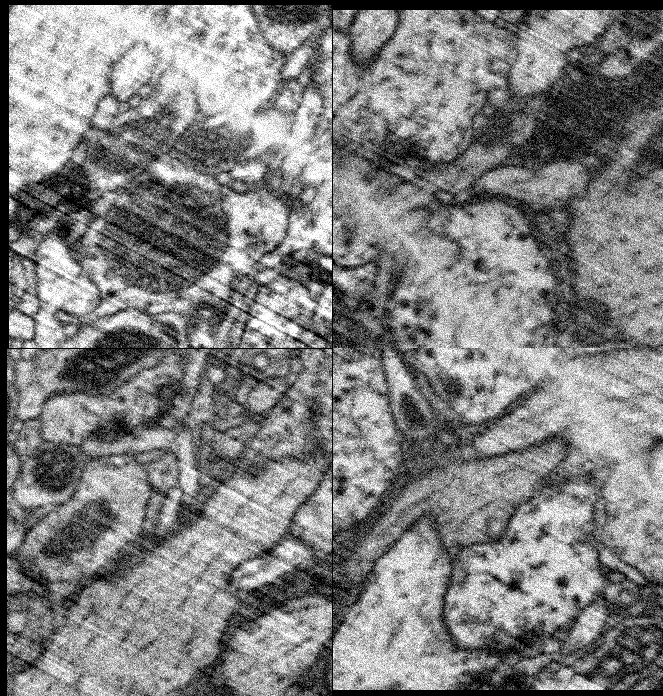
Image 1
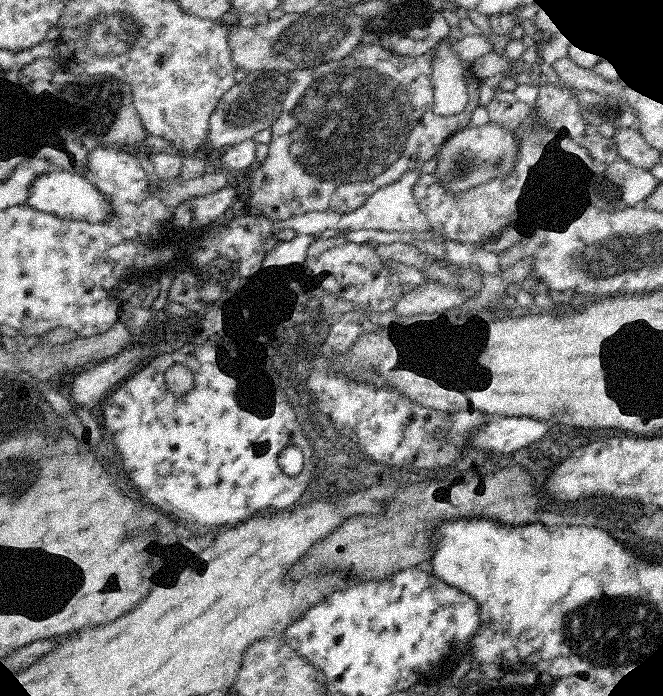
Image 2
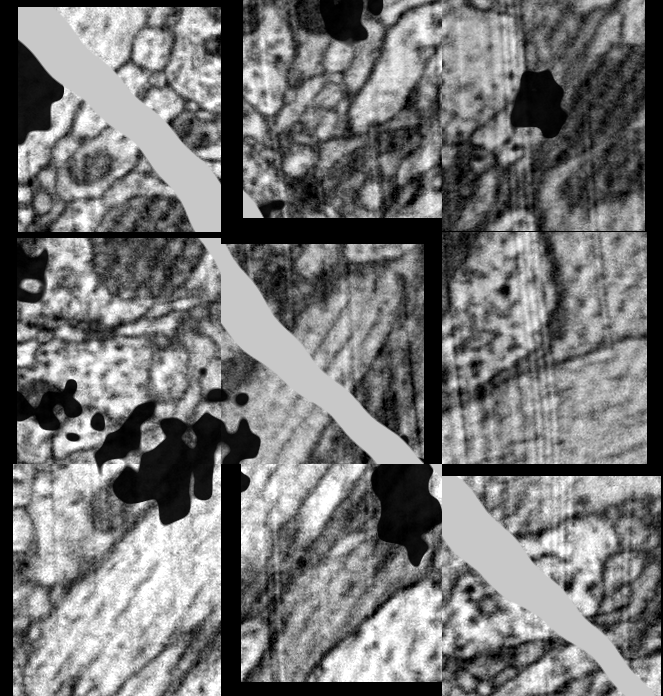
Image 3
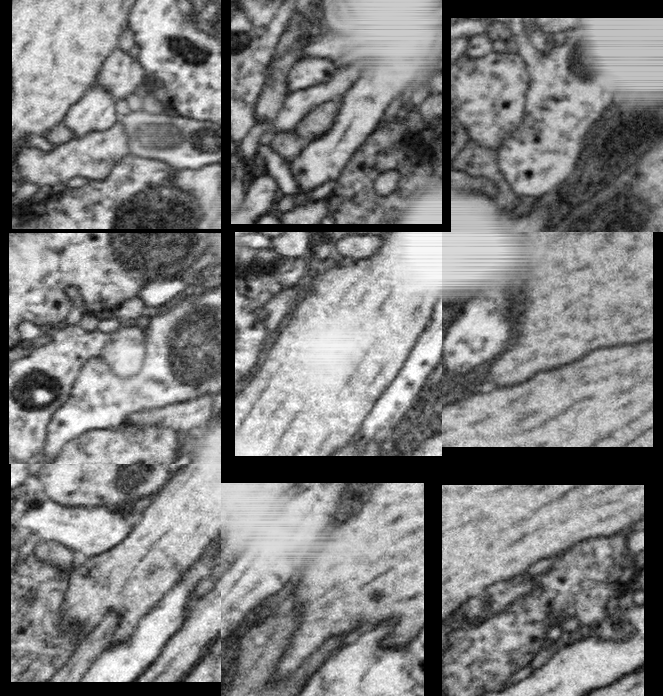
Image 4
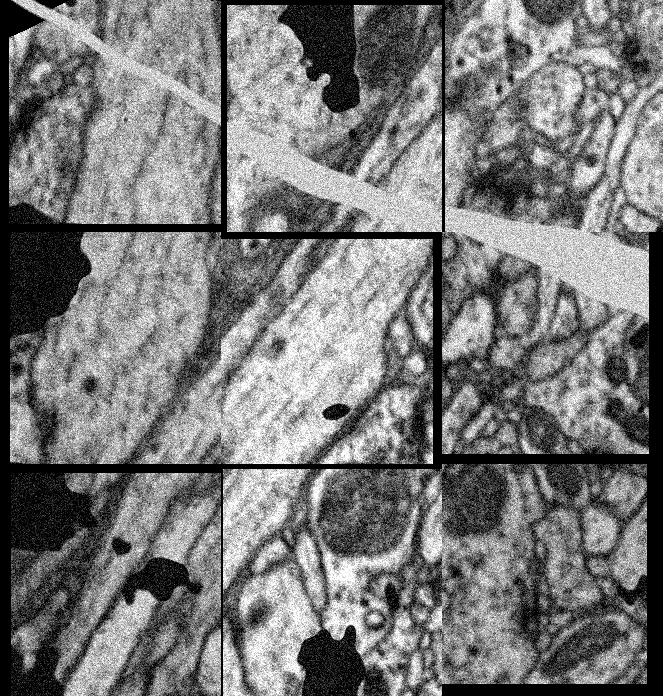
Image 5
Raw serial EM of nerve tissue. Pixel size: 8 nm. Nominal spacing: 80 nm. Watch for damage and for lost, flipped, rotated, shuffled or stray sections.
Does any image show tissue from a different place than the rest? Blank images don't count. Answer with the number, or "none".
none

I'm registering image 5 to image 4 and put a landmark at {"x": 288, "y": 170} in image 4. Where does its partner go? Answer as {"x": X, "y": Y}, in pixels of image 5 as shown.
{"x": 486, "y": 351}

